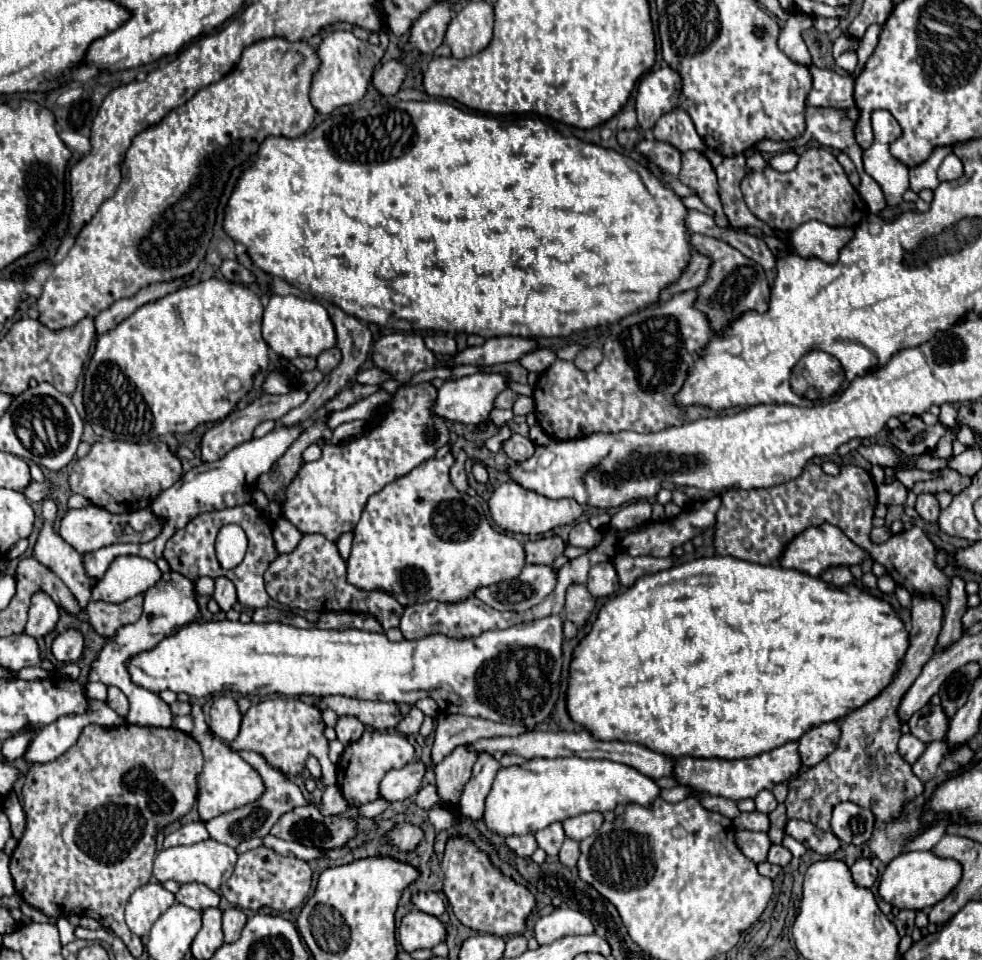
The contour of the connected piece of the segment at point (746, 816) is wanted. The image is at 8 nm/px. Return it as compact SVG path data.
M754 811L754 813L740 813L734 821L736 829L748 829L748 831L768 831L768 815Z

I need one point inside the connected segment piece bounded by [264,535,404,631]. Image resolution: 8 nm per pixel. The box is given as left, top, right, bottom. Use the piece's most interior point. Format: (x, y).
(313, 576)

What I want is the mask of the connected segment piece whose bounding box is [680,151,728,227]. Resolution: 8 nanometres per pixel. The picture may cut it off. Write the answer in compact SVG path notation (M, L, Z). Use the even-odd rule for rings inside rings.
M686 151L682 153L682 171L680 171L680 181L692 189L698 191L698 197L716 211L716 225L728 227L726 215L722 211L722 203L718 197L718 179L716 171L706 159L704 153L700 151Z

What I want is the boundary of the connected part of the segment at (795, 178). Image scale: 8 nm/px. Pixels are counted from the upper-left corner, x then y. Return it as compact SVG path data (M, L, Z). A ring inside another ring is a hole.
M812 147L804 151L800 155L798 167L790 173L780 173L768 165L762 171L748 171L742 179L742 193L746 205L758 219L788 233L810 219L828 225L856 227L868 215L866 203L850 185L842 165L836 161L832 151L824 147Z

